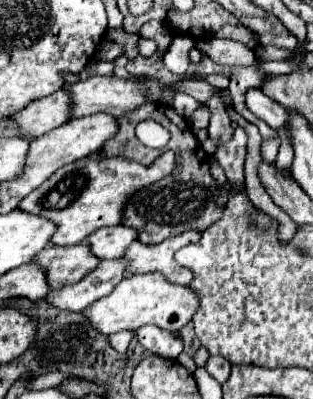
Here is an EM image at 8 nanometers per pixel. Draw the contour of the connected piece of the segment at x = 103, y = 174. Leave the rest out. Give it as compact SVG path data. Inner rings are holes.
M170 150L164 152L160 158L156 158L154 164L148 168L138 162L130 162L126 158L112 158L108 162L82 158L56 170L56 174L52 174L40 188L32 190L18 204L18 210L56 222L56 234L52 234L52 244L72 246L84 242L88 234L92 234L102 226L120 224L126 198L138 192L142 186L150 186L172 172L174 172L174 154Z

